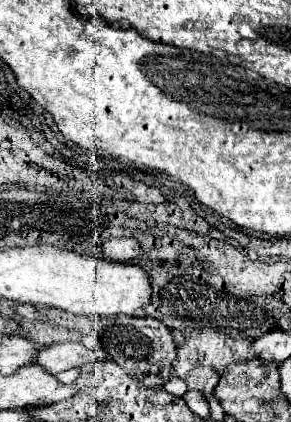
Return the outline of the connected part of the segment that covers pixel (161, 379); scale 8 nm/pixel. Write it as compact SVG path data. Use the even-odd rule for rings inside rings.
M134 316L100 318L98 334L106 354L124 370L128 370L132 378L136 378L144 386L164 386L168 382L172 360L176 358L176 344L172 338L172 330L160 320Z

